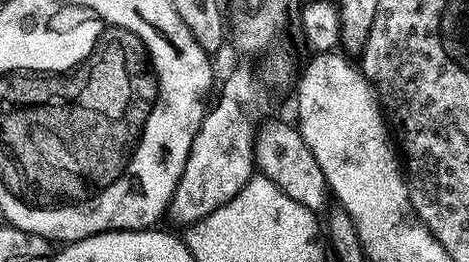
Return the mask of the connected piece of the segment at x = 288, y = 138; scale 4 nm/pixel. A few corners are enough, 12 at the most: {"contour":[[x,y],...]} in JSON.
{"contour":[[296,125],[258,131],[256,169],[291,200],[330,209],[331,191]]}

